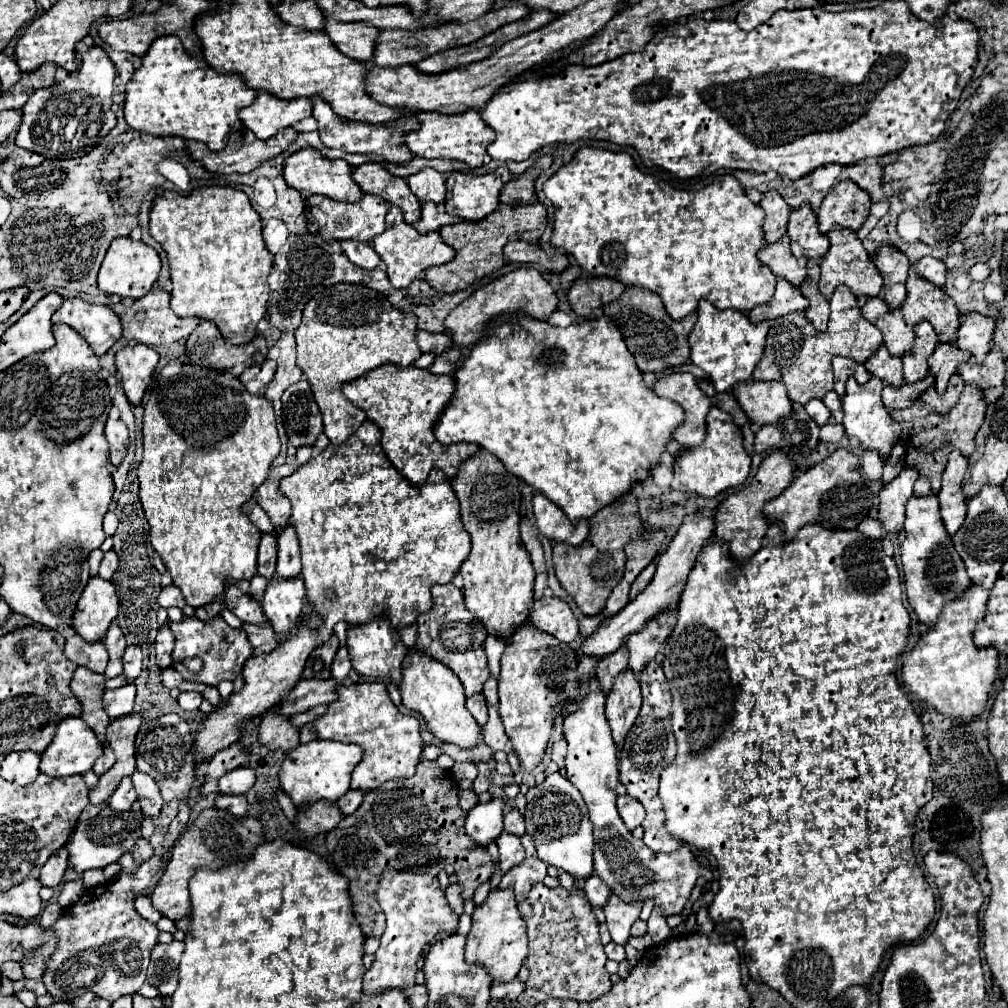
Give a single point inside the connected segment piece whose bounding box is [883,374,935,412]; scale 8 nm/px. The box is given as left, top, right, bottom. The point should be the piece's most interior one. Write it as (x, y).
(894, 398)

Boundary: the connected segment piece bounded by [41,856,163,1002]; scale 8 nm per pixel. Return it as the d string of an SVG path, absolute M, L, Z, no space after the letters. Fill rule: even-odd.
M153 856L137 870L121 872L117 880L87 890L81 896L81 902L85 904L73 904L57 920L57 948L47 960L41 978L53 998L67 1000L93 992L99 998L115 1002L117 998L135 994L141 988L149 966L149 954L157 944L159 928L135 910L135 898L141 890L153 888L161 874L161 858Z

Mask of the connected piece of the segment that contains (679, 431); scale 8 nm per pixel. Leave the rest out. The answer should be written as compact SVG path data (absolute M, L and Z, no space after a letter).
M669 374L653 384L655 394L677 402L685 410L685 420L675 428L673 438L685 446L699 446L705 440L705 416L711 400L699 390L693 374Z

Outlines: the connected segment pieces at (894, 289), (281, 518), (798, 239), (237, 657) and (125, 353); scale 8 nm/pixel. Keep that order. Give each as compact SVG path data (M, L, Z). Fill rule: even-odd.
M885 244L885 248L877 248L877 252L873 254L873 262L883 276L881 296L891 308L899 308L907 296L905 280L911 270L907 256L901 250L893 248L891 244L889 246Z
M283 464L279 468L271 468L267 480L255 492L255 500L269 514L269 518L277 526L277 530L285 528L285 524L291 524L291 504L279 492L279 480L285 478L285 476L289 476L293 470L295 468L289 466L289 464Z
M803 204L791 212L787 234L791 238L793 256L797 258L807 256L817 260L823 258L829 250L829 238L819 232L817 216L809 204Z
M183 616L181 622L169 622L169 628L175 636L175 648L173 648L173 658L177 660L177 664L173 666L185 680L193 680L193 682L201 682L207 686L217 686L221 680L235 680L243 668L243 662L247 658L253 656L253 646L247 640L247 634L243 628L231 628L221 616L209 620L209 622L201 622L195 616ZM191 656L201 656L203 658L203 670L199 674L189 672L183 666L185 658Z
M143 344L125 346L117 352L115 364L121 374L121 386L131 404L141 404L141 398L149 386L151 374L159 362L159 354Z

